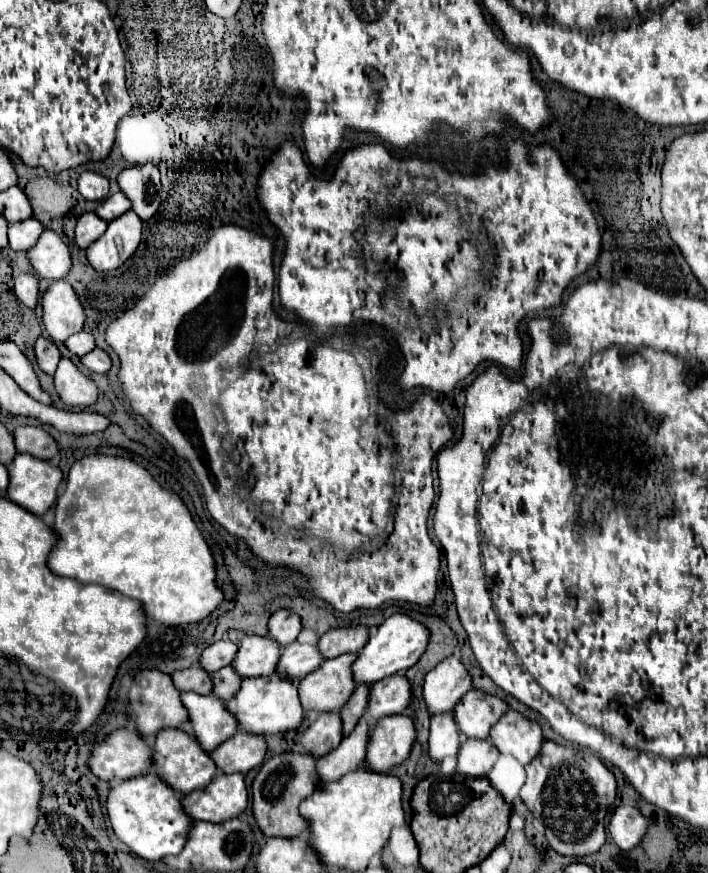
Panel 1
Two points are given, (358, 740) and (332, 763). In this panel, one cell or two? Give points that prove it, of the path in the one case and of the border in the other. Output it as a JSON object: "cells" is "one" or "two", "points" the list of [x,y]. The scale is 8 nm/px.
{"cells":"one","points":[[345,752]]}

